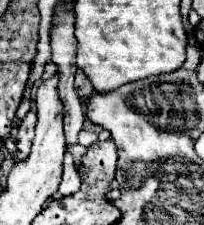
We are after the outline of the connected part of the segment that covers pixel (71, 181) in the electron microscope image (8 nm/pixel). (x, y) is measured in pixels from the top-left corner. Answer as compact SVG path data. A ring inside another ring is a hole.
M67 153L65 159L63 159L63 181L61 181L61 185L59 185L59 193L61 193L61 195L75 193L75 189L79 189L79 185L81 185L81 179L79 179L79 173L75 171L73 155Z

